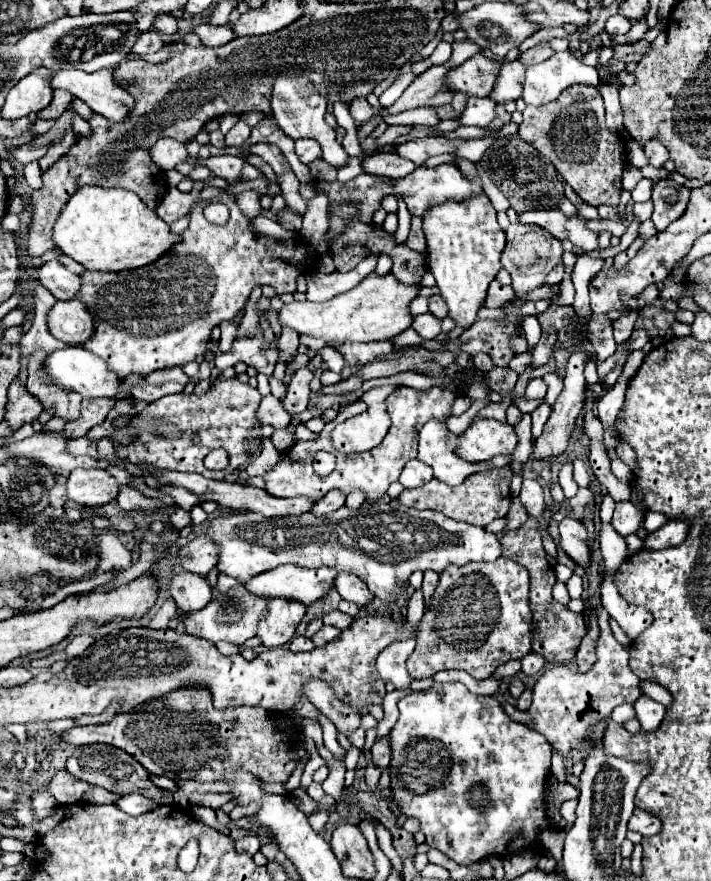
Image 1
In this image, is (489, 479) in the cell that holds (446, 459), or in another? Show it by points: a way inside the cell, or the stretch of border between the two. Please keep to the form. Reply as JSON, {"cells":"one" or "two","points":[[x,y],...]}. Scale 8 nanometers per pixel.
{"cells":"two","points":[[435,477],[448,484],[448,486],[454,487],[462,484],[474,472],[484,471],[493,467],[511,466]]}

